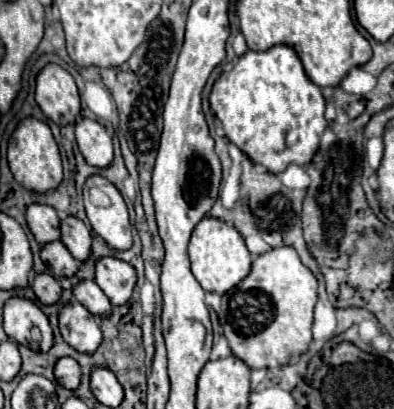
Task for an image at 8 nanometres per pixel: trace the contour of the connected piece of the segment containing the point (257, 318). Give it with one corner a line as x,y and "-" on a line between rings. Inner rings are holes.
274,247
252,261
252,269
234,289
222,295
222,309
218,313
224,329
224,337
230,343
232,353
242,359
250,369
280,367
288,363
290,355
300,355
312,341
312,311
316,305
316,277
302,265
298,253
292,247

